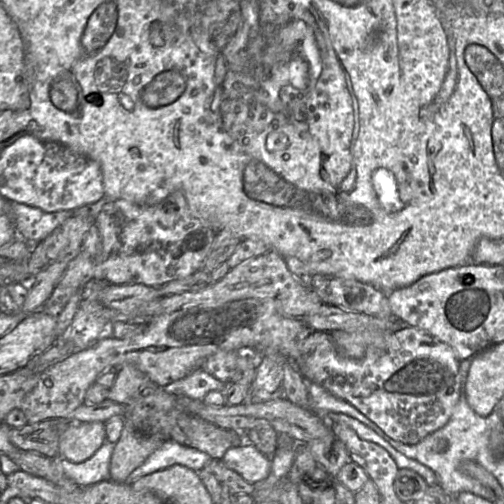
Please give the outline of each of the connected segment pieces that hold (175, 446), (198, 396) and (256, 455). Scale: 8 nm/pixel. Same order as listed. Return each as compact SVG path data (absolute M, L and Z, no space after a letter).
M168 439L129 475L126 483L131 484L139 478L173 465L181 465L199 472L211 459L205 452Z
M202 369L195 370L186 377L165 386L172 394L185 395L199 401L202 401L210 391L217 390L224 392L226 387L227 384L219 381Z
M248 442L228 449L222 460L227 468L235 471L251 484L265 480L270 474L272 465L270 457Z

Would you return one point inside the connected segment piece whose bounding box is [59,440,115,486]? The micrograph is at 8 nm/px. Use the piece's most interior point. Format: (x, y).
(97, 468)

